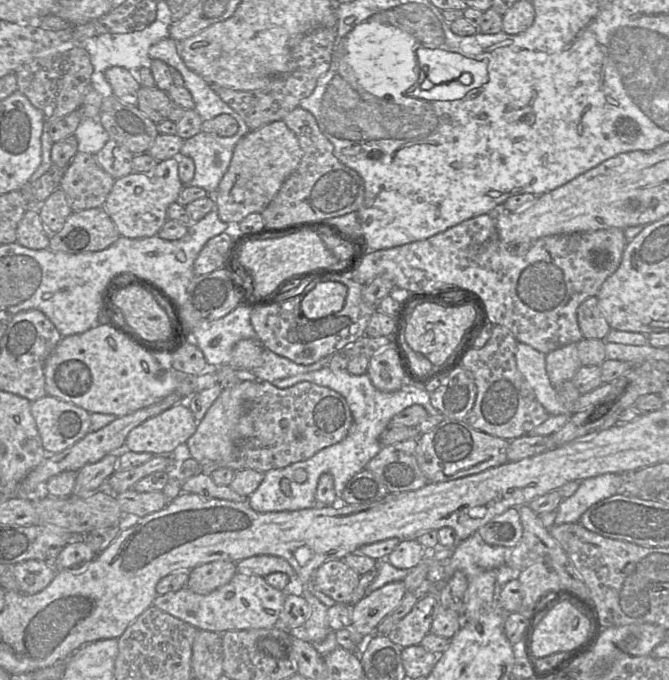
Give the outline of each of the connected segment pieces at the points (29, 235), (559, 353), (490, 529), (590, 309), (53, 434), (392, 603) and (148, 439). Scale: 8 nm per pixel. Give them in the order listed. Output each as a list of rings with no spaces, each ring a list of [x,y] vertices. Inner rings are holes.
[[[30,207],[17,227],[17,243],[33,250],[49,248],[51,233],[44,227],[38,207]]]
[[[577,343],[567,344],[546,355],[547,374],[554,386],[571,380],[581,366]]]
[[[518,507],[509,508],[477,530],[489,545],[515,547],[522,538],[523,527]]]
[[[595,296],[587,298],[578,308],[578,323],[585,339],[605,339],[611,327]]]
[[[50,395],[32,402],[31,413],[47,454],[64,451],[90,432],[87,410]]]
[[[396,581],[365,594],[351,606],[352,629],[366,639],[372,636],[385,616],[399,605],[406,592],[403,581]]]
[[[186,401],[172,406],[130,431],[126,447],[136,453],[169,454],[195,433],[197,421]]]

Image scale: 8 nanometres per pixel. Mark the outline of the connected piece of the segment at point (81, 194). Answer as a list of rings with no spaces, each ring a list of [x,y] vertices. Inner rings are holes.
[[[77,152],[60,182],[73,211],[103,207],[115,179],[98,163],[96,155]]]

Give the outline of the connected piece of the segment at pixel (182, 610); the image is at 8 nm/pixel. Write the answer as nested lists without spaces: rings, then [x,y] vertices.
[[[236,573],[228,584],[207,595],[196,594],[185,586],[176,592],[157,595],[153,605],[199,630],[222,635],[228,631],[278,626],[286,593],[273,588],[262,576]]]

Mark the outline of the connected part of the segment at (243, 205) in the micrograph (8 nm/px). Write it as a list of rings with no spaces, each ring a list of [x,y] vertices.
[[[283,120],[274,121],[249,131],[236,144],[230,166],[214,194],[220,219],[226,223],[240,223],[251,213],[262,213],[286,179],[297,169],[302,156],[303,151],[297,136]]]

